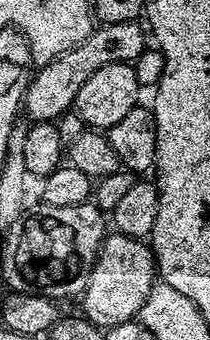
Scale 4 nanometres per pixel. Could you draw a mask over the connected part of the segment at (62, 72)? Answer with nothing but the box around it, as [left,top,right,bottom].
[24,20,148,121]

